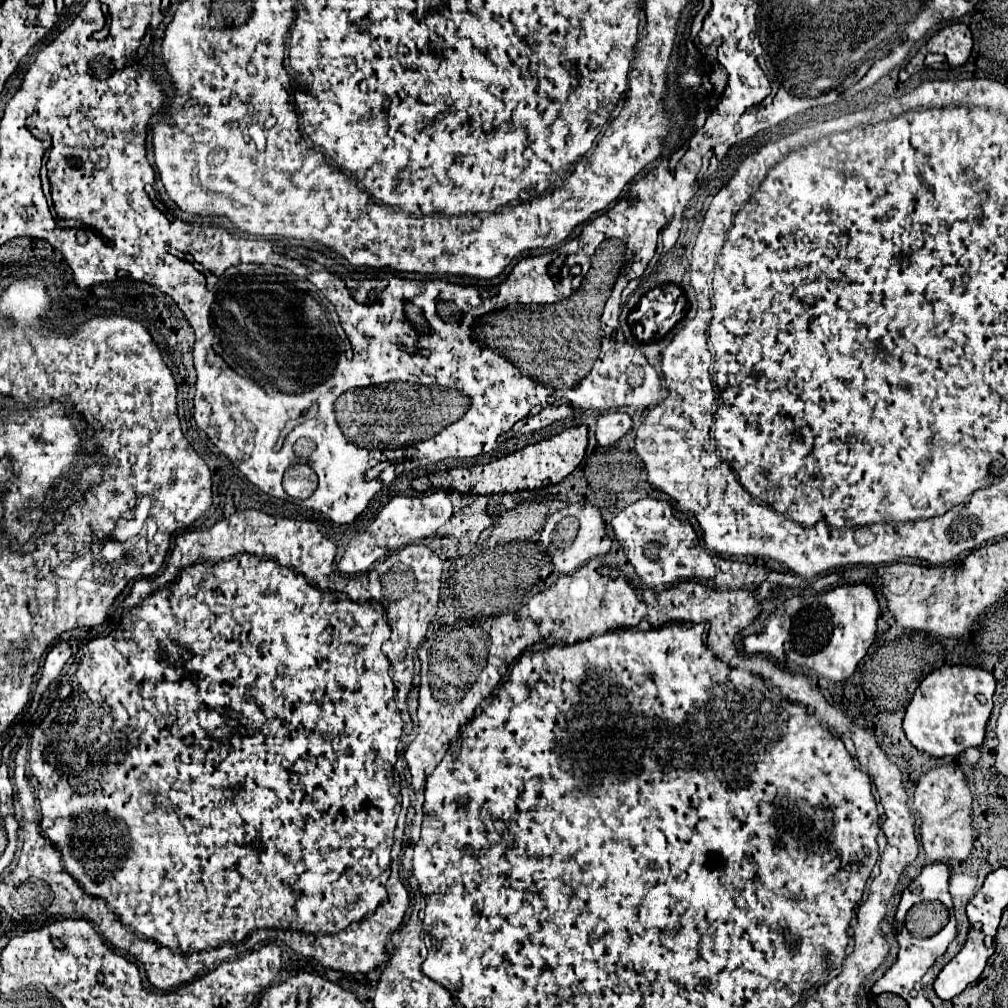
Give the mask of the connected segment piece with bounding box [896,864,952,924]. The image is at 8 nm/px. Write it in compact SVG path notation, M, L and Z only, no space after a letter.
M928 864L928 866L924 866L922 872L904 890L900 908L896 912L896 922L902 924L906 912L922 900L940 900L940 902L952 906L952 896L948 892L950 870L952 870L952 866L948 866L948 864Z

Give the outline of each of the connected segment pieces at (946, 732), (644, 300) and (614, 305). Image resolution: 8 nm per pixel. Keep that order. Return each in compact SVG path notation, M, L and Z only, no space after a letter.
M942 666L930 672L920 686L912 702L906 708L904 732L908 740L930 756L958 756L970 746L980 746L984 740L984 728L992 712L996 680L988 670L976 666Z
M670 283L646 293L641 298L639 307L628 316L628 323L636 339L640 342L662 339L679 319L684 318L688 304L684 296L681 287Z
M610 296L601 316L601 328L606 336L610 336L613 331L618 330L621 311L622 308L618 308L618 298L616 296Z

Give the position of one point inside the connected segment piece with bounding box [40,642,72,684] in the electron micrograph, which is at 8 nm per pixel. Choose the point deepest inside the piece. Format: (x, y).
(58, 656)

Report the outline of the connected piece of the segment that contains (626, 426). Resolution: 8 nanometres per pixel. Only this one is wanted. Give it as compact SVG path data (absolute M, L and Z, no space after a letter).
M606 412L598 418L596 440L600 446L610 446L618 442L632 426L632 418L626 412Z

